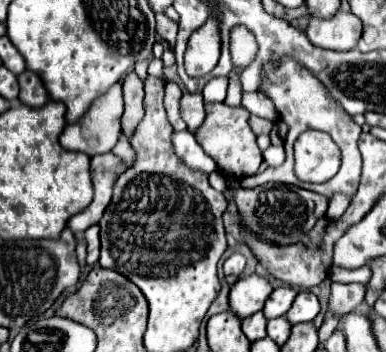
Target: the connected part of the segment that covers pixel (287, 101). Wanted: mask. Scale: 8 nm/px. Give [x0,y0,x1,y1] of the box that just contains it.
[240,60,362,198]

